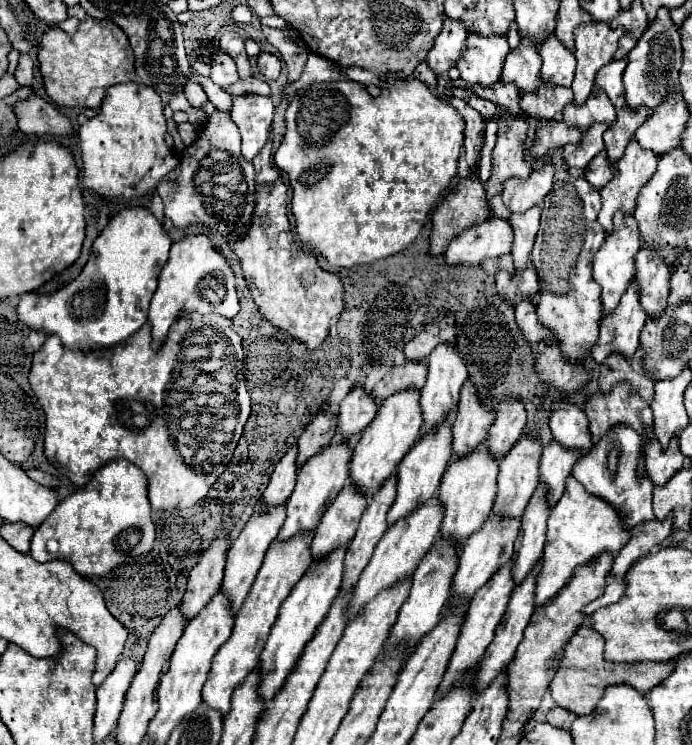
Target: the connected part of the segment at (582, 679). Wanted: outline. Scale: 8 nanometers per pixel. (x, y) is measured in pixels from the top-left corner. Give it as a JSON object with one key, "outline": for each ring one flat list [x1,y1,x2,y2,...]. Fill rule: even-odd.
{"outline":[[580,627,574,633,574,637,570,637,570,641,564,645,564,655,560,659,554,679,550,681,552,699,562,709,568,709,576,715,588,715,590,711,594,711,596,703,602,699,604,687,612,683,630,683,634,689,646,695,654,685,658,685,674,669,674,663,652,663,652,661,608,663,604,661,602,653,604,653,604,639,590,627]]}

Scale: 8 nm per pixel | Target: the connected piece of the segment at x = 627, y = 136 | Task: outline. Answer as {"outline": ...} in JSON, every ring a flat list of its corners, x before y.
{"outline":[[626,105,622,109,616,109,616,121,603,135,606,151,608,151,608,157,612,163,616,163,622,157,622,153,624,153,626,145,632,141,636,129,642,125,642,121,648,119,650,113,652,113,650,109,638,109,638,113,630,113,630,109,626,109]]}

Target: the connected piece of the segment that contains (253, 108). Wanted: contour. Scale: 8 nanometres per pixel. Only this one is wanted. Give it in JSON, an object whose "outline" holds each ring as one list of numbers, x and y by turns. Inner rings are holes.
{"outline":[[240,95,234,99,230,115,242,135,242,155,252,161,268,139,274,117,272,97]]}

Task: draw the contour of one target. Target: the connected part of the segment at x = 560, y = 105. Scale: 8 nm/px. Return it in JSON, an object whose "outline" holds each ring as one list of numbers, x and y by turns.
{"outline":[[542,81,538,93,524,93,520,97,520,109,540,121,552,121,570,101,572,89,558,89,558,85,546,85,546,81]]}

